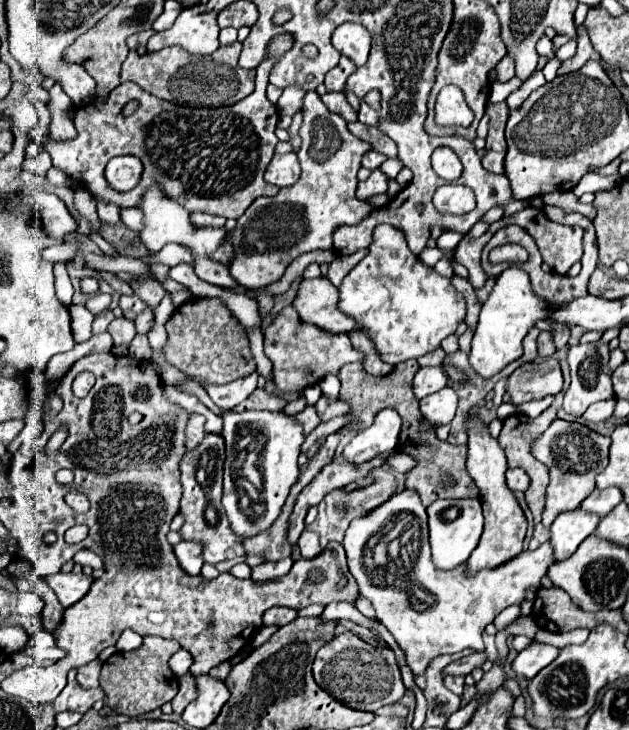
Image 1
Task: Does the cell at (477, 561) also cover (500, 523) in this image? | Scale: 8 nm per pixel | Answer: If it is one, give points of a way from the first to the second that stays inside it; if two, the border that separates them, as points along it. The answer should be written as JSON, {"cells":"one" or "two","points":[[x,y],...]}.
{"cells":"one","points":[[492,541]]}

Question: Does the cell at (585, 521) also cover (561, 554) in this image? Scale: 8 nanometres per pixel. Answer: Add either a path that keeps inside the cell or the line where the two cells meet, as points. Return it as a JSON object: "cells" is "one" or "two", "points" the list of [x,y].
{"cells":"one","points":[[567,534]]}

